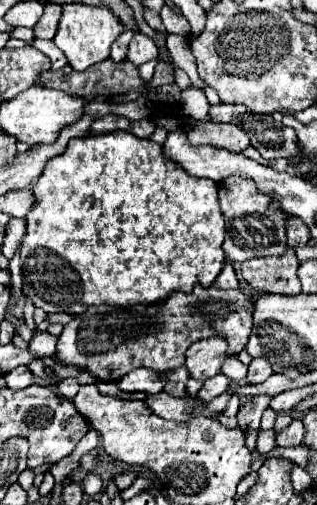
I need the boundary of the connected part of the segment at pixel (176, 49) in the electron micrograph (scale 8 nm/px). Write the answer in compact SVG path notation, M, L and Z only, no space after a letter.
M167 35L167 49L169 49L171 57L173 57L173 63L189 75L191 83L193 83L195 87L201 87L201 89L205 91L209 103L211 103L211 105L219 105L219 103L221 103L219 95L215 95L215 91L211 91L211 87L207 87L207 83L203 83L203 81L199 79L197 65L195 65L195 57L193 57L191 47L189 47L189 39L183 37L183 35Z

